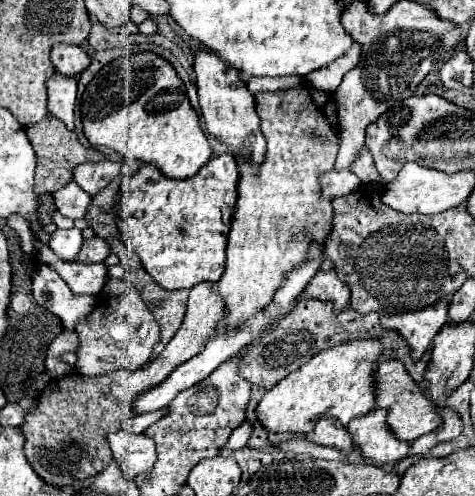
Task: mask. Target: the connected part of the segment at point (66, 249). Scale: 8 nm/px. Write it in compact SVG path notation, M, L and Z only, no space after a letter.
M57 229L51 233L51 239L49 239L49 247L51 251L61 257L65 263L75 263L77 261L77 253L83 245L83 235L79 229Z

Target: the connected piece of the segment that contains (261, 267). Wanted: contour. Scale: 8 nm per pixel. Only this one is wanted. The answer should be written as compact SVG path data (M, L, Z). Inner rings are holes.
M303 79L301 85L281 93L257 93L255 103L261 117L261 133L267 141L267 153L265 161L257 169L253 169L253 165L239 165L239 197L227 243L227 267L213 287L213 291L217 291L217 295L221 295L225 301L229 329L237 329L237 325L249 321L253 313L265 309L265 305L273 301L273 293L285 283L285 273L289 273L289 269L297 269L297 265L303 265L305 257L309 257L309 241L321 241L323 251L325 237L329 237L329 229L333 229L331 199L321 197L319 175L335 167L335 157L341 143L335 95L315 89Z

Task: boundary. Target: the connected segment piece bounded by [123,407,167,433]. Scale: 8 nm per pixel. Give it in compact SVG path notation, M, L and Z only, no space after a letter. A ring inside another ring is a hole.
M163 407L163 409L157 409L157 411L151 411L151 413L143 413L143 415L135 415L135 417L131 417L131 419L127 419L125 423L123 423L123 429L129 429L129 431L133 431L133 433L143 433L149 425L153 425L153 423L157 423L163 415L167 413L167 409Z

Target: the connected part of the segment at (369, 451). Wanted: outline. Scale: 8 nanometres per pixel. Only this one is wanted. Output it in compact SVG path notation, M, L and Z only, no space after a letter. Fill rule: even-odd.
M373 409L365 417L357 417L347 425L353 443L363 451L365 457L373 459L375 465L395 463L405 457L409 445L397 441L385 425L385 409Z

